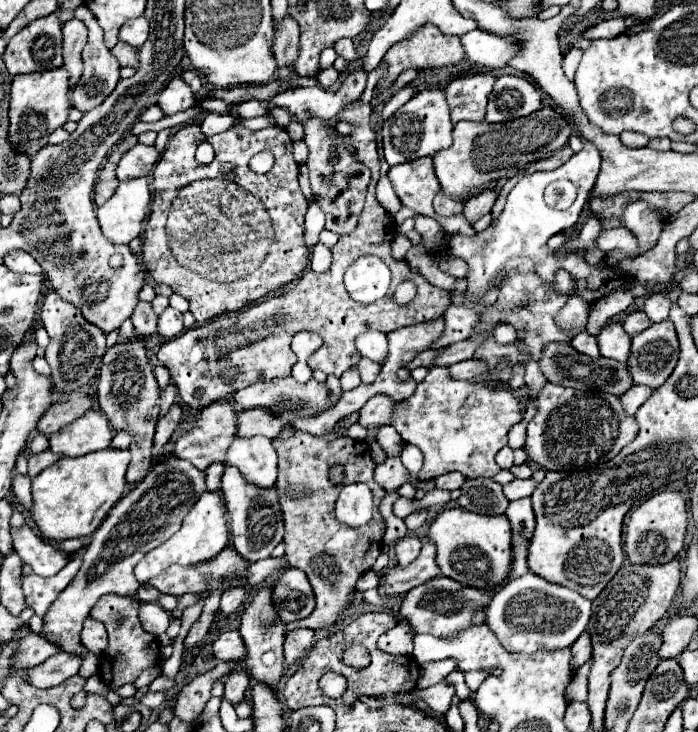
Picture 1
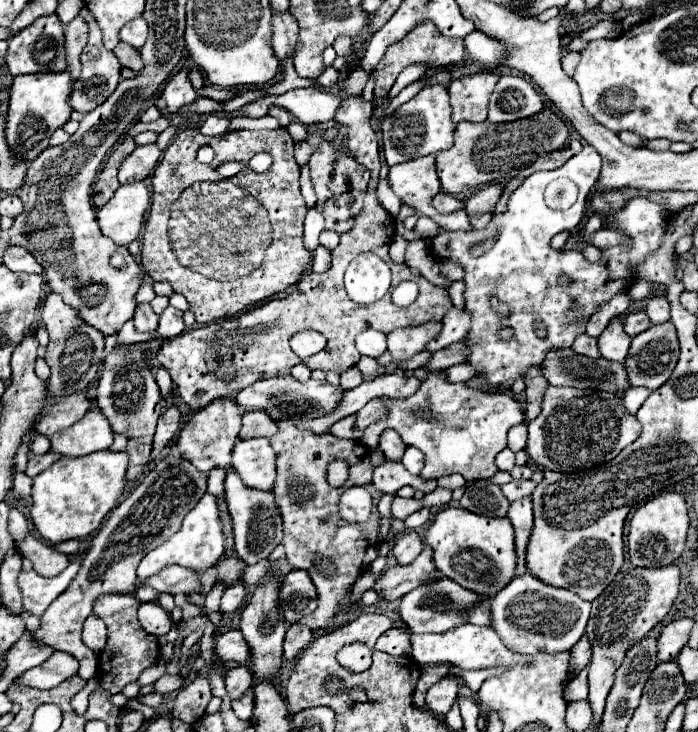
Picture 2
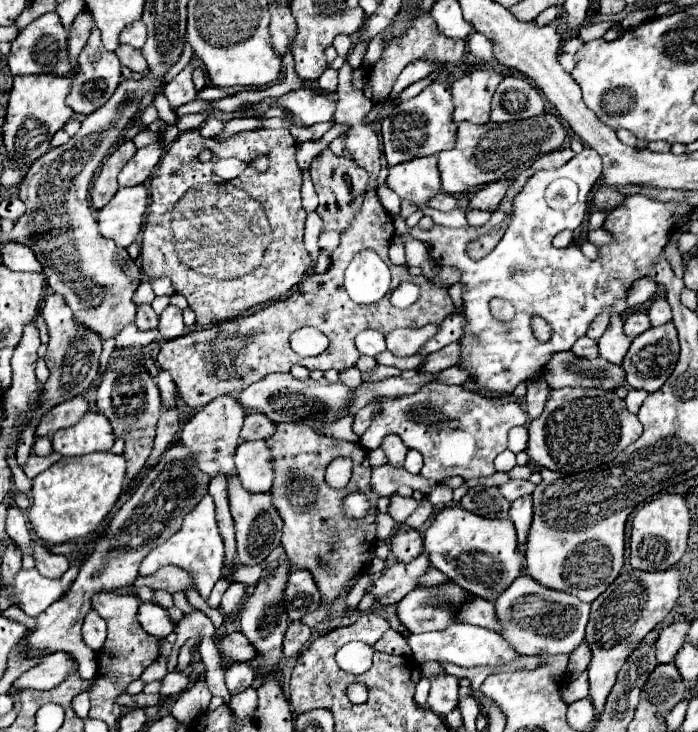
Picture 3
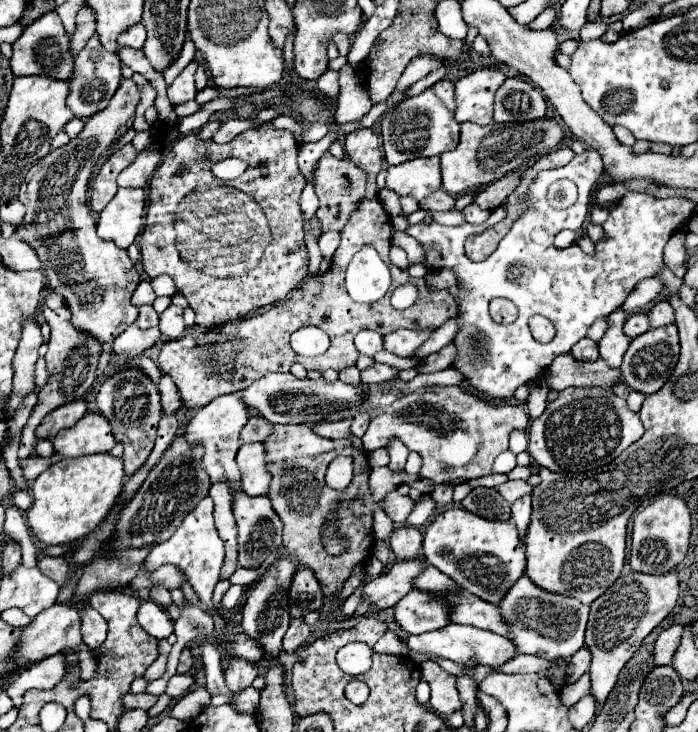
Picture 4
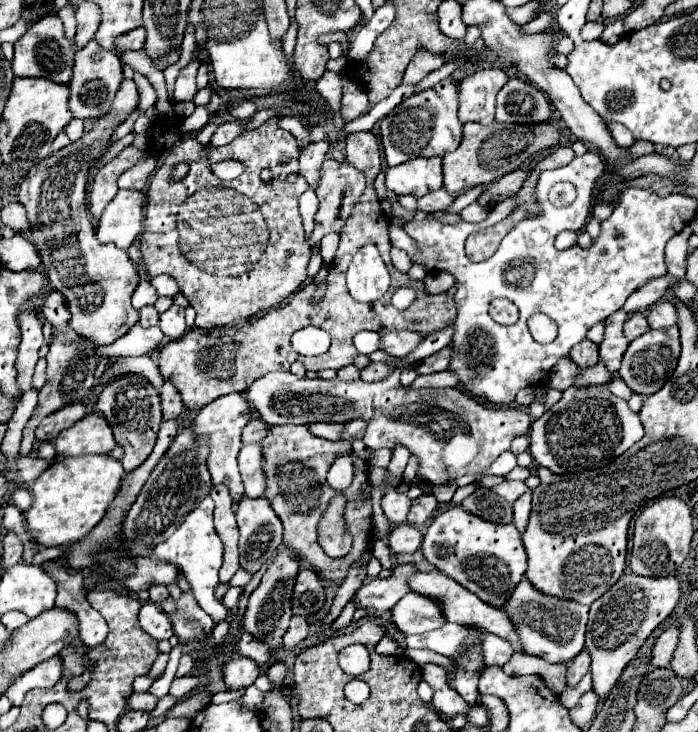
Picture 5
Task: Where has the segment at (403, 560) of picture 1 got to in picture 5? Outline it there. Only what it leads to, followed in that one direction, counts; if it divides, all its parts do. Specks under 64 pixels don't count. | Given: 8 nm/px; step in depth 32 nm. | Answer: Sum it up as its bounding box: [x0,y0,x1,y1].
[388,524,422,554]

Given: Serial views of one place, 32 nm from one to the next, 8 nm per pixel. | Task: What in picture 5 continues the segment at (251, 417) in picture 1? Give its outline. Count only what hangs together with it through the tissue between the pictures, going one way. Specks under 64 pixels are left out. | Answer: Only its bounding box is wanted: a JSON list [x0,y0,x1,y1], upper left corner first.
[242,418,270,442]

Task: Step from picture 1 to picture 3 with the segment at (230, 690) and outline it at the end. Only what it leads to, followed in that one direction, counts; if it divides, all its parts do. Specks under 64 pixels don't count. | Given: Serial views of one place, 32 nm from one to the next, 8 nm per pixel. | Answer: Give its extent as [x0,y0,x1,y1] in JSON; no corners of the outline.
[226,662,256,696]

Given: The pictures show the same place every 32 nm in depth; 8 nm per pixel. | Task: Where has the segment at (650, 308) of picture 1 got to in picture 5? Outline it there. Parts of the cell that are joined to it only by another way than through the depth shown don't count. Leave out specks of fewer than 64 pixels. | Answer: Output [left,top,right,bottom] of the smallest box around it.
[648,302,677,328]

